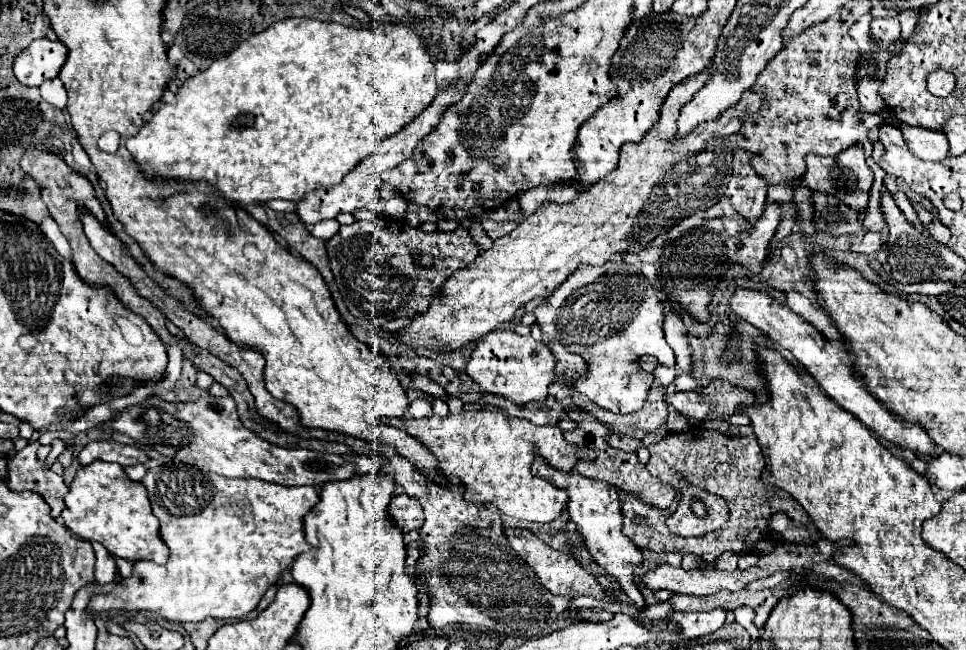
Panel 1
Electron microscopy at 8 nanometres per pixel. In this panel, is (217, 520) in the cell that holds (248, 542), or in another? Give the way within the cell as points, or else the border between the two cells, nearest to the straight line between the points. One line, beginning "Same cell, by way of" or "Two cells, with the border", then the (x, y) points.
Same cell, by way of (236, 526)

